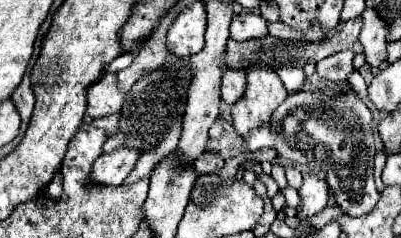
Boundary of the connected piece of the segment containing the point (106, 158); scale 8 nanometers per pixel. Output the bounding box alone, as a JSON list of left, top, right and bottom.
[89,149,139,185]

